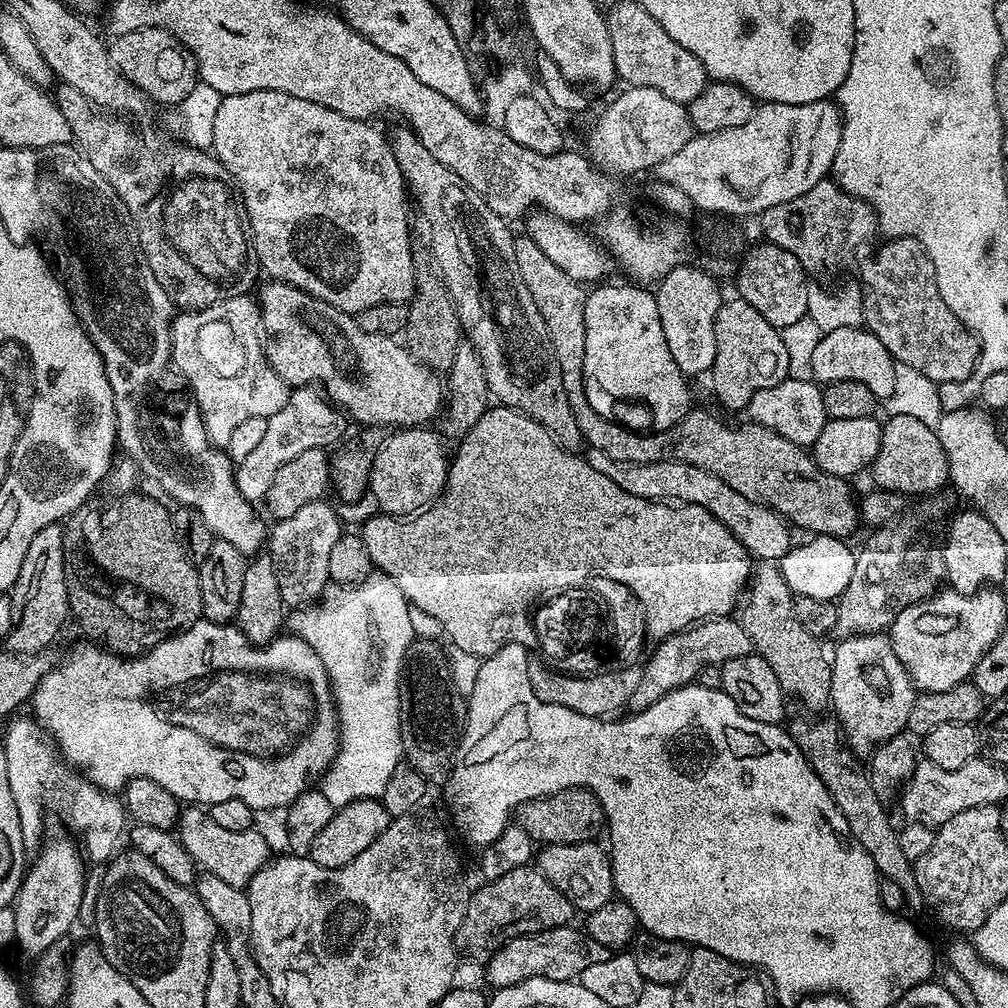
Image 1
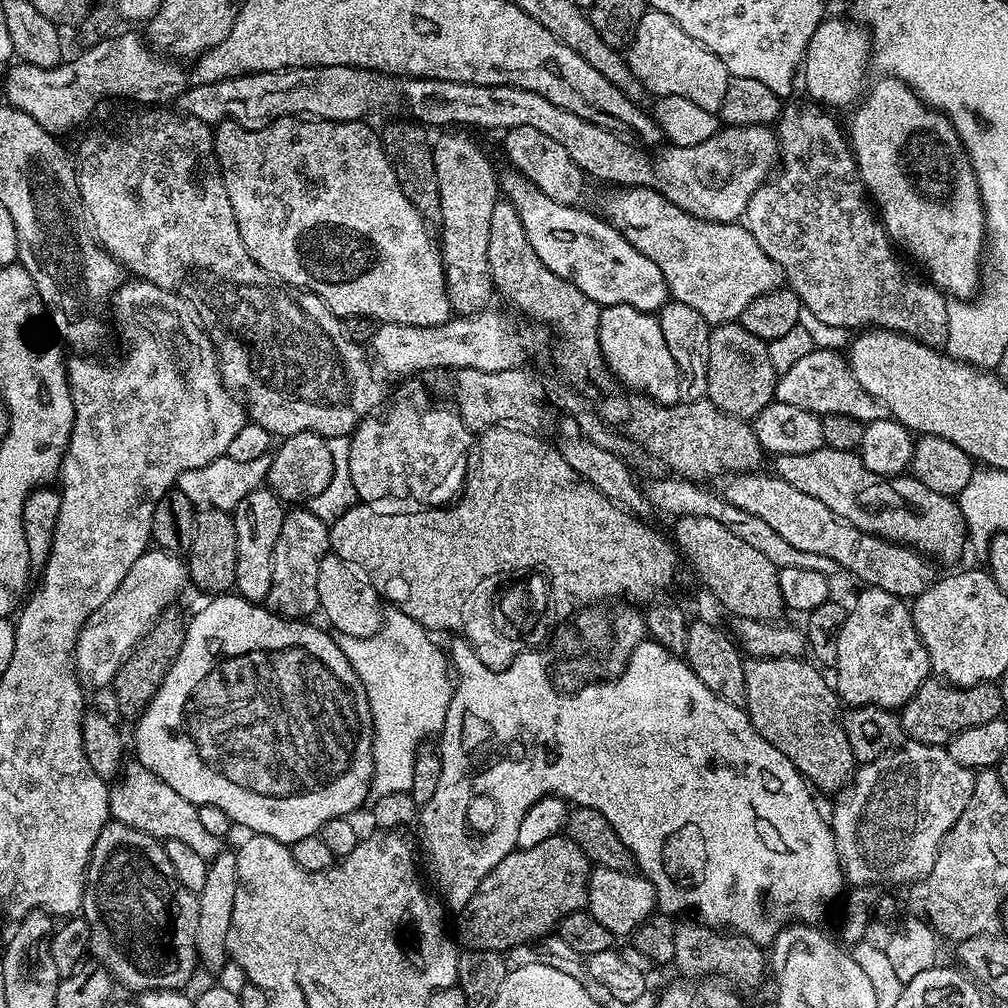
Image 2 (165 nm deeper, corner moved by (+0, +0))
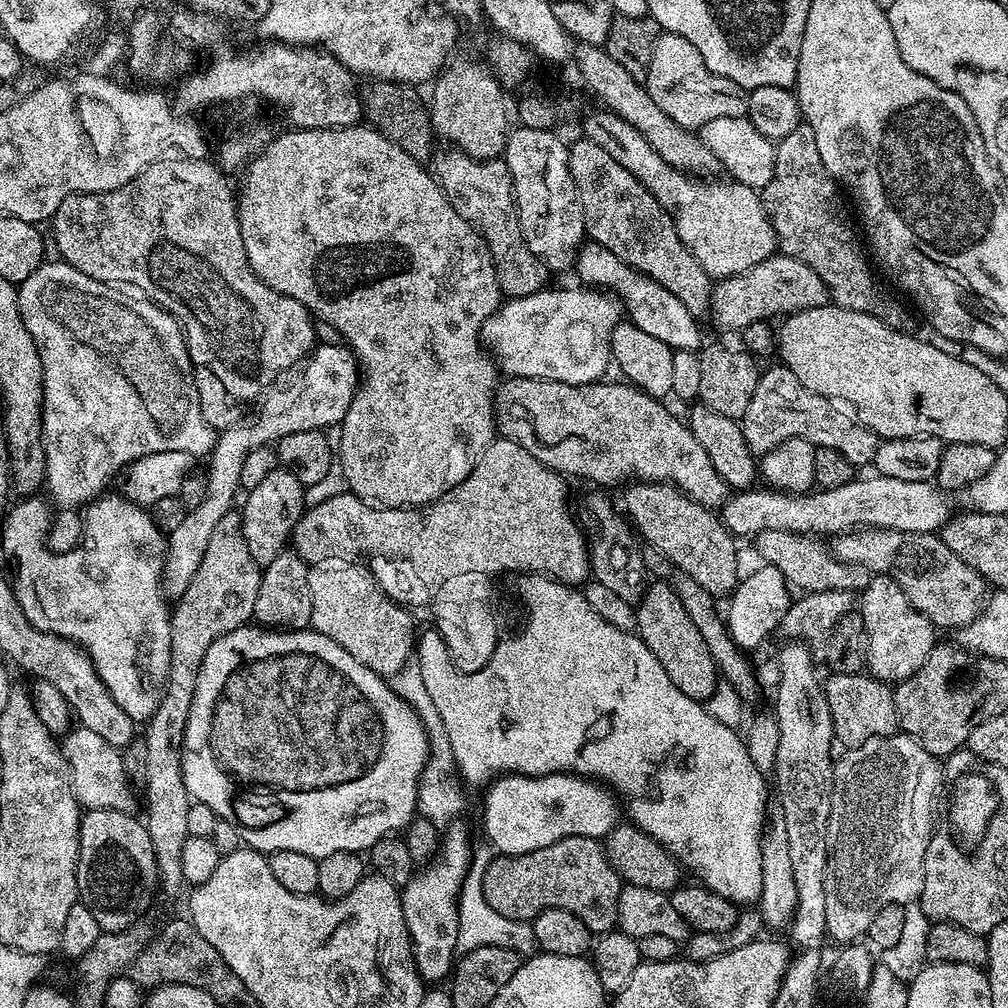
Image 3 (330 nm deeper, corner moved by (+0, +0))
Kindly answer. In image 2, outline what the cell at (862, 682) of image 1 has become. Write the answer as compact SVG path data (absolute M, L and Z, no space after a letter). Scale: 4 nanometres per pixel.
M865 587L848 608L848 617L838 634L838 658L834 665L834 691L848 706L876 704L879 708L903 709L905 702L915 694L932 672L932 663L926 646L920 641L912 621L911 607L901 597L881 588Z

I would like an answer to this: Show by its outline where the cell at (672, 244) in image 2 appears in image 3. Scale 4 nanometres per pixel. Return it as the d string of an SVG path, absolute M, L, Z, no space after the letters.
M777 254L750 266L737 276L723 277L712 289L710 320L720 328L743 330L759 320L767 321L768 316L781 317L783 314L801 312L829 303L828 287L806 262L793 256Z

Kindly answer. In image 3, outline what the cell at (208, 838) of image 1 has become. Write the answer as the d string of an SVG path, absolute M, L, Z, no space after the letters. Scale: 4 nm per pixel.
M76 726L63 737L62 751L68 763L68 777L72 779L72 792L81 809L105 808L119 812L132 812L135 809L134 785L124 769L121 749L110 746L110 742L94 734L94 730Z

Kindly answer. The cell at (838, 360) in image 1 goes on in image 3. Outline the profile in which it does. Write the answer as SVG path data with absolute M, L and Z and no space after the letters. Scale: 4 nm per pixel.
M783 366L768 369L765 367L761 371L754 398L750 398L750 406L746 406L746 414L739 421L739 425L744 431L746 446L754 454L774 450L774 446L797 436L816 448L838 450L838 454L850 458L850 462L857 466L871 465L876 459L876 433L849 415L843 407L833 403L829 397L806 390L806 386L798 382L794 373Z

